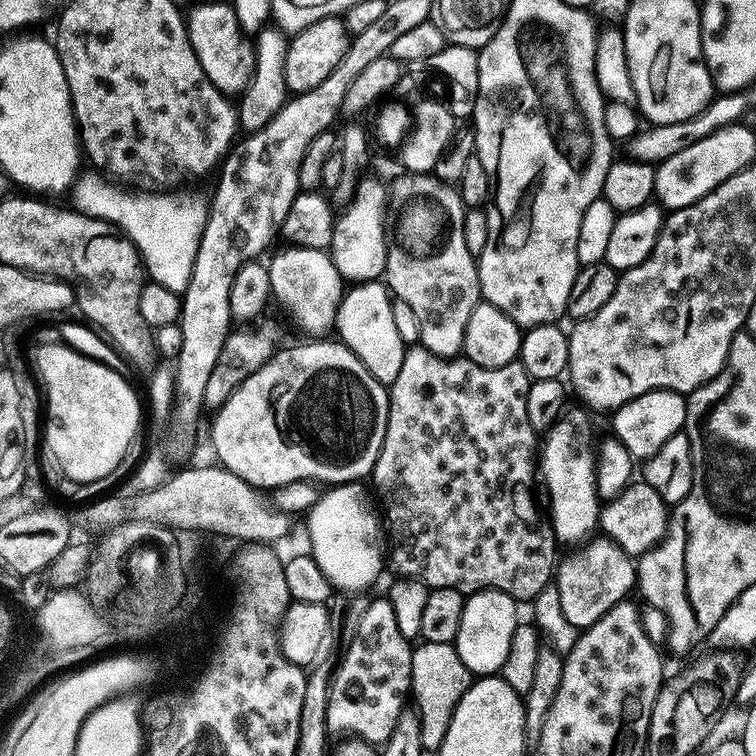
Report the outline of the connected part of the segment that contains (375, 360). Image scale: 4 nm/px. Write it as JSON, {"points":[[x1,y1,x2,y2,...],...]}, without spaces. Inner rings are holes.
{"points":[[356,282,345,291,336,311,335,335,340,343,349,350,382,382,391,386,394,378,398,378,398,370,402,370,405,344,394,323,393,297,389,289,380,282]]}

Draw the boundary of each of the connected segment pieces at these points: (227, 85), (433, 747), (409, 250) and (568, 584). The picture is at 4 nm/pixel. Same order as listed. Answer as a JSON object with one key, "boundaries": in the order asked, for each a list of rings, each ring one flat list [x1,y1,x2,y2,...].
{"boundaries":[[[231,3,198,5,192,13,187,13,186,27,188,43,194,46,194,54,198,54,206,78,210,78,210,82,214,82,216,89,225,96,239,97,252,81,256,50,253,41,240,28]],[[424,640,413,647,410,694,414,700,416,698,414,706,420,715,421,746,425,753,439,753,446,730,450,730,450,718,454,718,454,710,458,702,462,702,462,694,466,694,473,679,474,673,468,669,466,662,462,662,462,658,458,658,455,643]],[[400,174,393,184,390,184,390,196,400,208,404,208,404,212,408,216,400,216,396,220,396,225,390,228,390,243,388,245,388,261,384,267,384,276,386,277,387,287,390,289,391,295,397,300,406,302,406,306,410,306,410,310,414,310,414,318,418,318,418,330,420,331,419,343,423,347,428,348,431,352,439,356,456,358,461,355,464,346,464,335,466,334,466,322,470,322,470,310,474,310,474,306,481,303,480,295,480,269,477,261,470,254,470,250,466,250,466,234,464,233,464,203,460,201,459,191,455,187,452,188,448,184,443,184,440,180,435,180,432,174]],[[589,539,583,546,569,551,572,553,559,561,554,573,554,586,562,598,562,614,566,614,566,622,570,622,577,630,594,626,594,622,598,622,606,610,625,599,631,588,633,591,637,587,637,561,627,556,615,541,596,539]]]}

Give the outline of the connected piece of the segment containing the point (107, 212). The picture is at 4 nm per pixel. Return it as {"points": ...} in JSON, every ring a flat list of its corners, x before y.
{"points":[[81,171,72,183,71,207,83,216,108,221,127,236,135,244,151,283,181,294,186,291,208,221,209,201,205,197,203,200,200,196,187,196,184,192,127,192,111,184,107,175,91,171]]}

